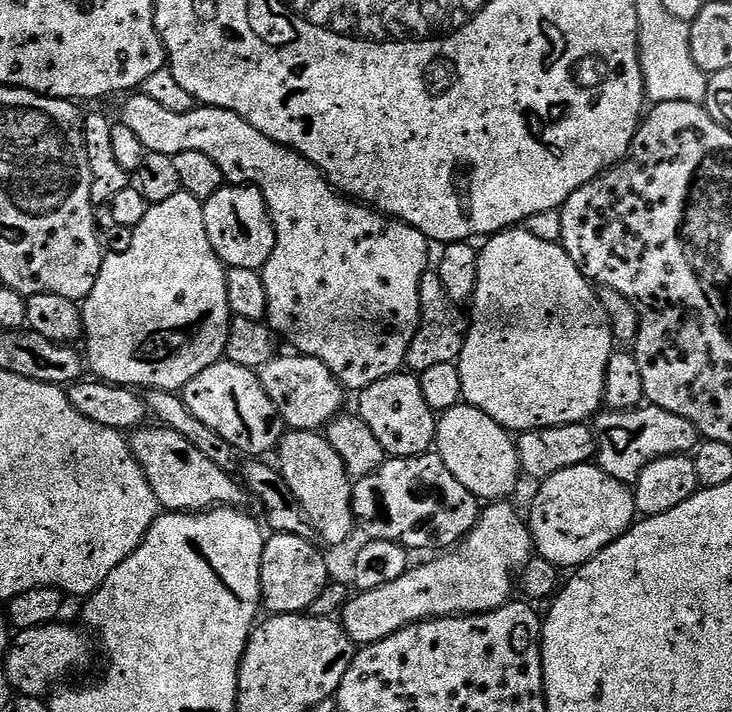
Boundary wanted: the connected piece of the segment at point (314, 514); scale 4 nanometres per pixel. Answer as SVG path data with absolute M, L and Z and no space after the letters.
M285 431L280 437L278 467L286 486L298 498L306 518L314 526L317 537L328 544L340 544L348 535L354 532L354 517L352 515L353 477L348 475L342 458L330 446L327 435L315 432Z

